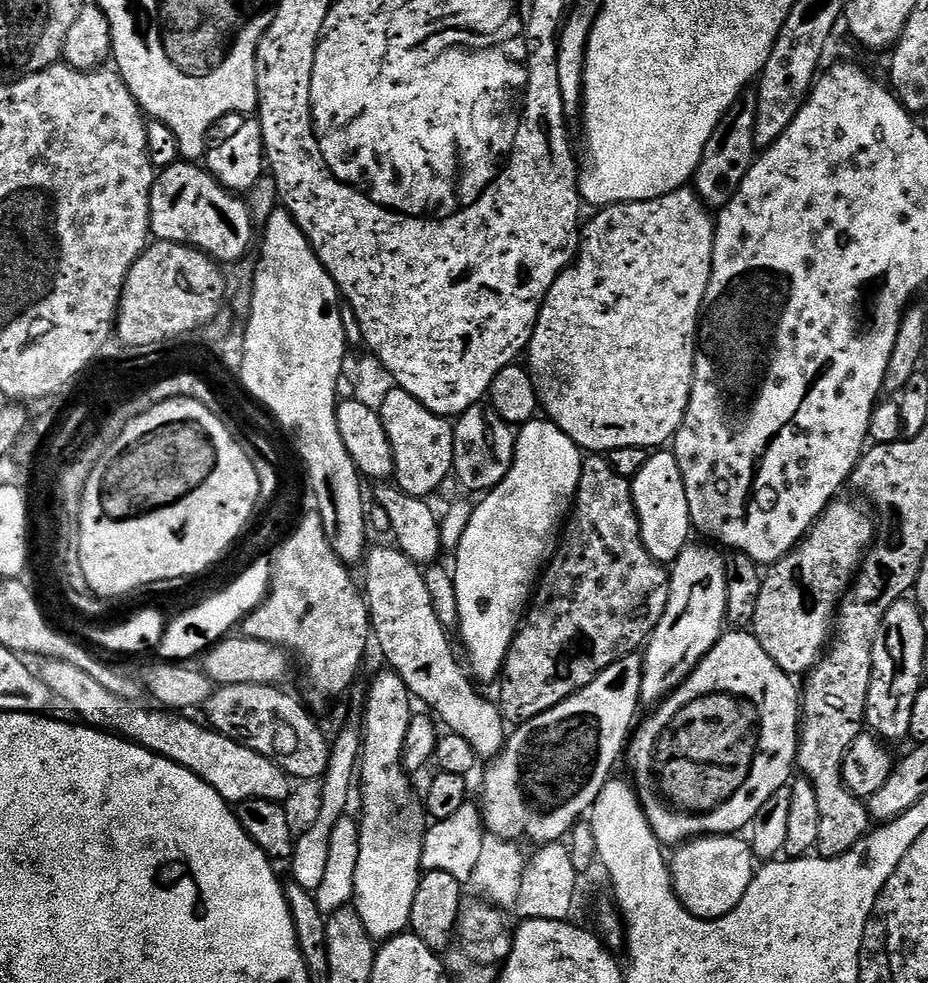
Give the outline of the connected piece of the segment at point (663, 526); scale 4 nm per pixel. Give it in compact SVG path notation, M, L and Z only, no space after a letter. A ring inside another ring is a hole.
M656 450L651 453L646 462L646 466L642 466L642 470L638 470L638 474L632 477L632 497L634 498L634 506L638 514L638 522L640 523L640 537L646 546L646 550L659 564L671 566L676 563L676 559L682 554L682 550L689 547L690 539L688 535L693 535L692 519L690 518L690 502L686 502L686 486L682 482L682 470L678 466L675 455L668 450Z

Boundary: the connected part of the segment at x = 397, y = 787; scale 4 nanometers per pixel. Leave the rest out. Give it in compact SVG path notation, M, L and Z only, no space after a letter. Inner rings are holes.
M383 670L372 680L368 688L368 701L365 702L362 731L364 734L364 751L360 754L358 769L358 804L364 807L364 817L359 817L360 849L358 850L358 870L354 874L354 894L351 907L358 910L358 918L362 918L362 926L372 935L373 941L383 942L394 939L410 928L410 910L414 910L414 894L418 894L418 886L422 869L422 846L424 836L430 827L430 817L426 811L425 801L412 789L413 777L404 771L402 757L406 734L410 730L410 722L414 715L414 697L408 691L406 682L397 672Z

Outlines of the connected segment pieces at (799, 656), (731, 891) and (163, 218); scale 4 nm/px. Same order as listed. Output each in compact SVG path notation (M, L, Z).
M833 500L804 539L763 577L751 631L762 650L793 678L811 672L825 655L840 602L873 547L874 520L865 508L852 500Z
M736 834L727 836L701 836L695 840L687 841L675 849L670 856L670 871L672 873L672 887L676 890L676 897L684 904L684 908L691 916L697 916L703 920L717 920L742 902L746 890L750 886L754 875L754 857L752 845L747 839Z
M177 162L157 175L150 198L150 222L157 241L187 244L217 262L235 262L249 255L254 221L247 199L223 188L196 162Z

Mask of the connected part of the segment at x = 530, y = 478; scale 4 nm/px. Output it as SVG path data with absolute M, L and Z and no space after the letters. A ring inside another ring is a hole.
M533 418L516 432L516 453L506 478L475 505L461 544L454 551L454 575L460 619L458 633L468 651L471 675L477 681L495 681L504 671L504 659L526 615L541 569L556 554L562 525L574 507L583 465L582 449L558 425L547 418Z

